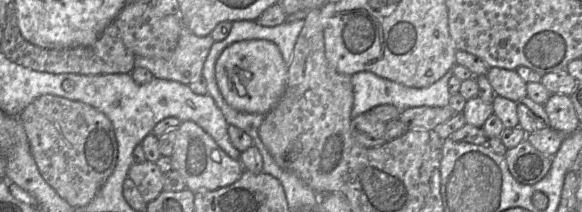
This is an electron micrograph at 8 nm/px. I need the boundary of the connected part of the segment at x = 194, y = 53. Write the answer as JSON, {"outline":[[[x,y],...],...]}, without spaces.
{"outline":[[[183,27],[178,45],[168,58],[135,57],[135,68],[148,69],[154,78],[189,85],[202,76],[204,63],[214,44],[211,34],[197,36]]]}

